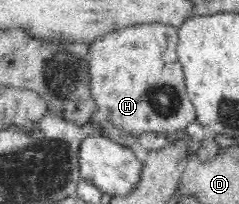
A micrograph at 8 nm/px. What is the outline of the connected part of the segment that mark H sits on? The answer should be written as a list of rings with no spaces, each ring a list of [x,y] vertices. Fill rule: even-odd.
[[[160,23],[135,24],[96,39],[88,53],[92,96],[95,97],[97,111],[121,134],[138,136],[138,145],[147,150],[165,147],[170,138],[184,134],[186,127],[197,119],[186,89],[184,70],[177,52],[178,43],[176,28]]]

